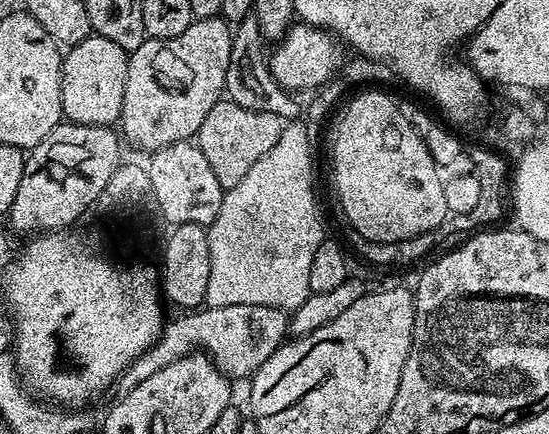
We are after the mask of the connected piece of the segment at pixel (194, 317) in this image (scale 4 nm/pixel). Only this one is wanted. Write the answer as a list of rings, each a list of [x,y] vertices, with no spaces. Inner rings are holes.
[[[205,305],[178,315],[181,315],[178,319],[170,318],[166,322],[161,329],[161,336],[120,375],[122,392],[147,381],[147,377],[159,373],[163,365],[197,352],[222,371],[226,379],[248,380],[257,372],[259,365],[263,365],[263,361],[267,361],[267,357],[271,357],[271,353],[275,353],[275,349],[286,342],[289,335],[289,315],[267,305]]]

